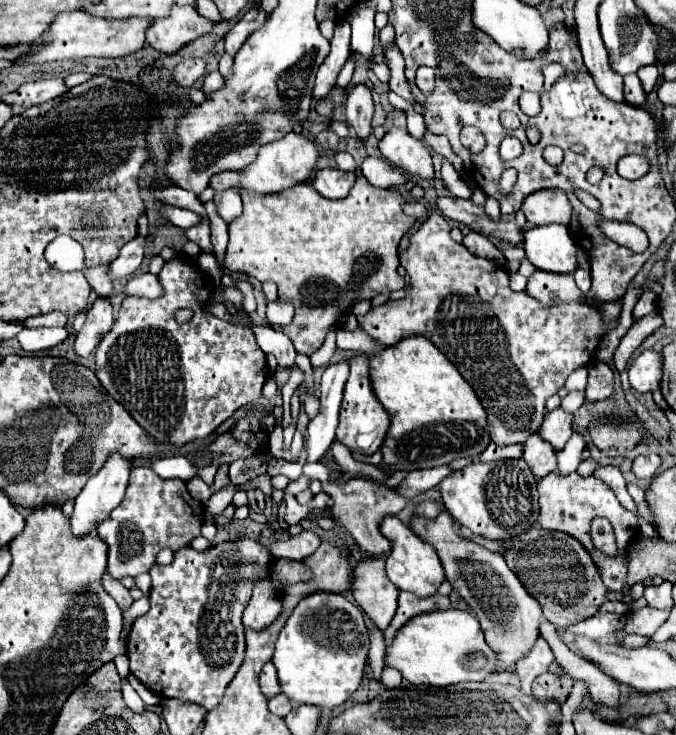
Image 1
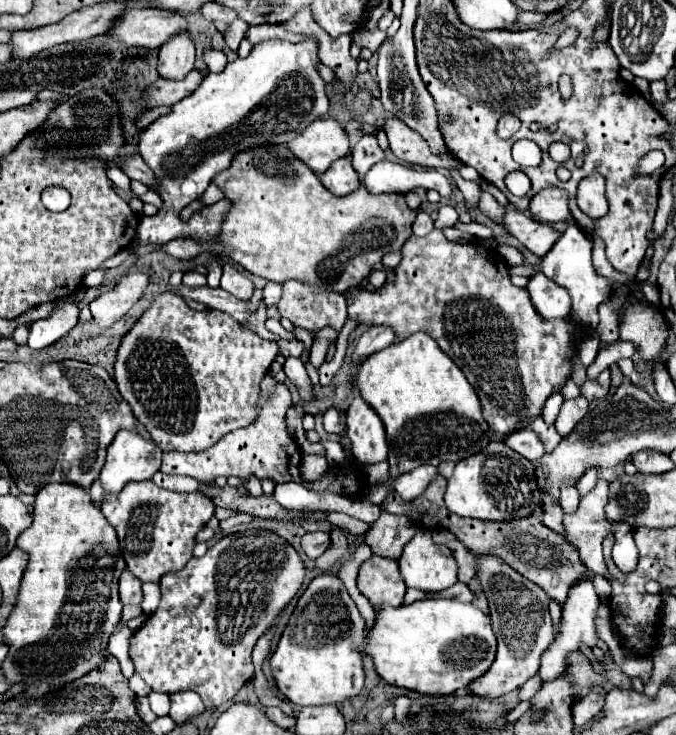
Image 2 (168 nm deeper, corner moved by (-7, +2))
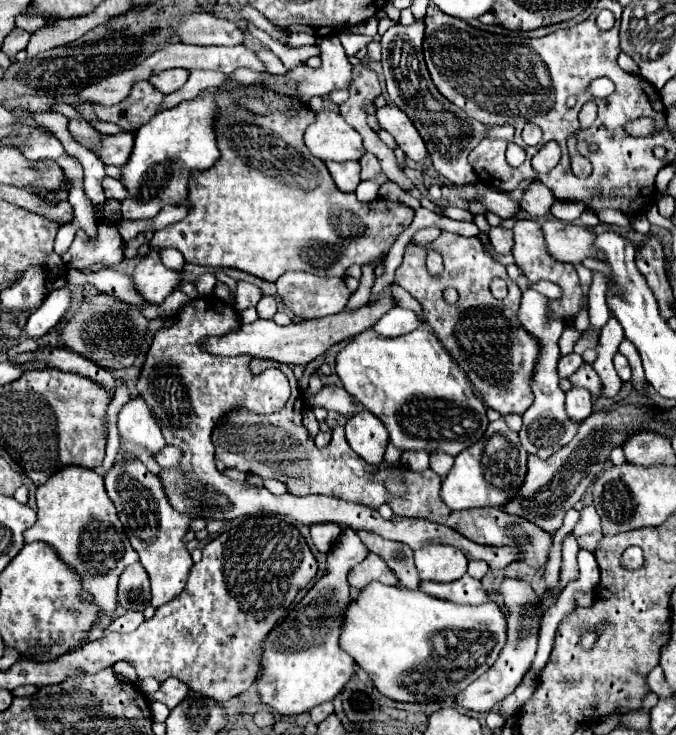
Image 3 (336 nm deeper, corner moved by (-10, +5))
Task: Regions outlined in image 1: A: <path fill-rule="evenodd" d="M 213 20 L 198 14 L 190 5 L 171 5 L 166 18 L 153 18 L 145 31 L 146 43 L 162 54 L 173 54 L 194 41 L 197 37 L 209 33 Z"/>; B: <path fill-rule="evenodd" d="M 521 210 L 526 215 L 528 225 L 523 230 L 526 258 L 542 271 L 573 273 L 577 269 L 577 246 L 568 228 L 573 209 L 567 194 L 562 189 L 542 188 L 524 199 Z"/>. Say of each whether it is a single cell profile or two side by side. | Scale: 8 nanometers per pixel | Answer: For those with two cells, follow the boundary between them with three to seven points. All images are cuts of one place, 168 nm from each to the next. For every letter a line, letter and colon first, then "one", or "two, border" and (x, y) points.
A: one
B: two, border (528, 226), (548, 224), (550, 222), (562, 223), (567, 226)

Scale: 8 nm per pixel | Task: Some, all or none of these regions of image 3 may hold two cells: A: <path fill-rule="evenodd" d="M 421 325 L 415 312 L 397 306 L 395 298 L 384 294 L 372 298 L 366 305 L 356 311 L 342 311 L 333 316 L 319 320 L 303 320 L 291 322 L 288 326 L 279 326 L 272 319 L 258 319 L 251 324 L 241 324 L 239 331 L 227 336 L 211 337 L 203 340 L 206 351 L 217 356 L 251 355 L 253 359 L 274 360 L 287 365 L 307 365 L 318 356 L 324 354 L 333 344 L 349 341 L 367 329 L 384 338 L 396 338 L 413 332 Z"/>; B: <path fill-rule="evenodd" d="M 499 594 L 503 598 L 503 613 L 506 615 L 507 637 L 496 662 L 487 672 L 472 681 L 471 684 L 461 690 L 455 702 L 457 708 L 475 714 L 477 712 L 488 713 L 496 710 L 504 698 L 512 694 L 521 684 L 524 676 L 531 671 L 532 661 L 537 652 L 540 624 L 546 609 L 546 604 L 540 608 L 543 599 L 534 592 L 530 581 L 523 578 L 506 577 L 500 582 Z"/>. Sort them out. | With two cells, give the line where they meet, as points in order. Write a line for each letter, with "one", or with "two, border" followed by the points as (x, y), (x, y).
A: two, border (396, 304), (383, 315), (371, 328)
B: one

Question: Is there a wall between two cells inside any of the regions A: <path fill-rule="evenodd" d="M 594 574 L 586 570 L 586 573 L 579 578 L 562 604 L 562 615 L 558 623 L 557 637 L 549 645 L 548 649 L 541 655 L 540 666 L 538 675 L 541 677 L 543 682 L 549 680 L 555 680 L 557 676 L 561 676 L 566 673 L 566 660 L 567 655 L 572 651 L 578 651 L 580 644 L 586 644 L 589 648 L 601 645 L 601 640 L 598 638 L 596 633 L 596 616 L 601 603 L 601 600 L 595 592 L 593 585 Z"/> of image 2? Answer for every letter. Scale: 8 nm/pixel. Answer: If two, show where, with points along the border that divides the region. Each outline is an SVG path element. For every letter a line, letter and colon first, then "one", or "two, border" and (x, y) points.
A: one

